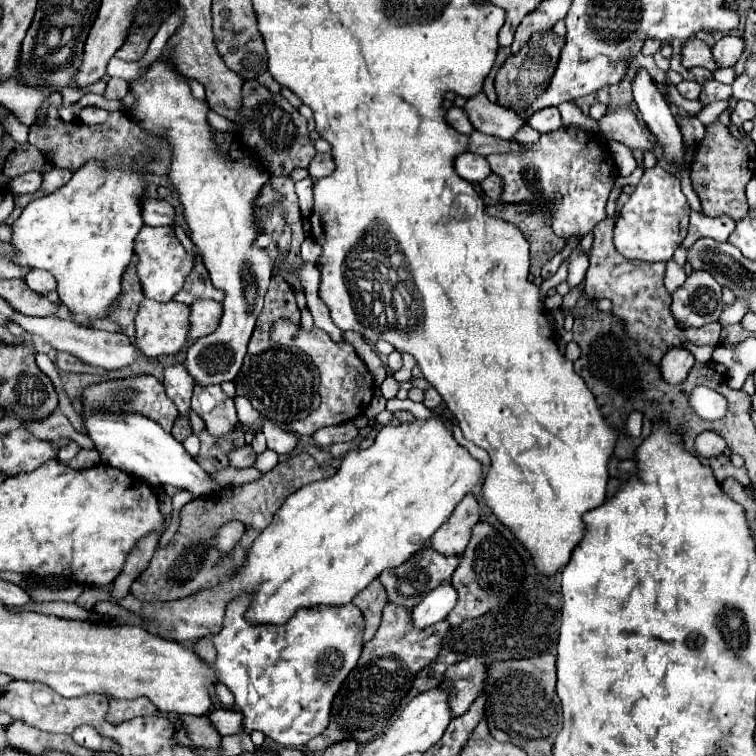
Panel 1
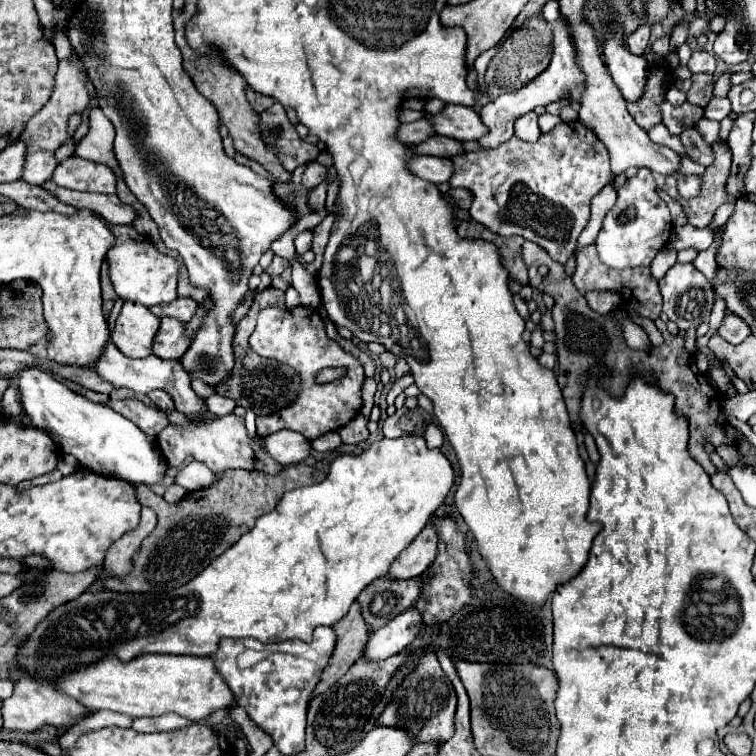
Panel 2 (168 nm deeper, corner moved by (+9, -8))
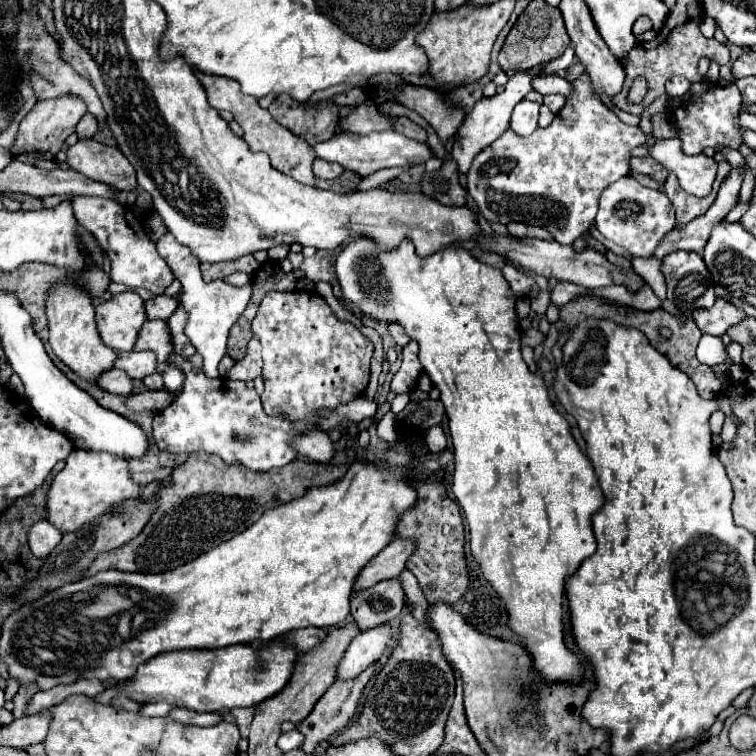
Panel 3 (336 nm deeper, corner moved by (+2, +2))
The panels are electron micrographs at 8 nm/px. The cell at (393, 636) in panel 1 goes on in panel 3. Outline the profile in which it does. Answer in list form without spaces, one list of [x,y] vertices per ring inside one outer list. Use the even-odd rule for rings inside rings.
[[[370,665],[366,671],[362,671],[362,673],[360,673],[358,677],[354,677],[354,679],[334,681],[334,683],[328,687],[328,691],[320,697],[320,701],[314,705],[312,713],[298,725],[298,729],[302,729],[302,733],[306,735],[306,741],[304,741],[302,749],[304,749],[308,755],[316,749],[318,743],[330,739],[334,733],[344,731],[344,729],[352,723],[352,719],[354,719],[354,715],[356,715],[356,707],[358,707],[360,697],[362,697],[362,691],[364,691],[366,683],[374,677],[376,669],[378,669],[378,665]]]

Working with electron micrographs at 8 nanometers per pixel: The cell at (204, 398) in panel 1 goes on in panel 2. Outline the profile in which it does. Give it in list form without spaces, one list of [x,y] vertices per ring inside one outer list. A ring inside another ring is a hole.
[[[109,343],[107,349],[105,349],[105,353],[101,355],[101,359],[93,365],[93,369],[105,381],[115,383],[115,387],[125,387],[125,389],[131,389],[135,393],[149,393],[153,389],[167,391],[173,397],[175,409],[181,411],[181,413],[185,413],[187,417],[195,419],[195,417],[201,417],[203,413],[207,413],[205,401],[191,389],[189,375],[181,367],[179,361],[165,361],[165,359],[159,359],[155,355],[149,355],[149,357],[143,357],[143,359],[131,359],[131,357],[125,357],[119,349],[115,349],[113,343]]]

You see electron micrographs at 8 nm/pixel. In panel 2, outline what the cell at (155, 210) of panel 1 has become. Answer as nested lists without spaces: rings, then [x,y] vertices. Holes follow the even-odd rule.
[[[45,181],[41,183],[41,187],[45,187],[45,191],[51,191],[51,195],[55,195],[61,203],[73,205],[77,209],[89,209],[95,211],[99,217],[103,217],[107,223],[115,223],[115,225],[131,225],[135,221],[135,211],[133,207],[125,205],[119,201],[117,195],[105,195],[105,193],[83,193],[83,191],[75,191],[75,189],[65,189],[59,187],[57,183]]]

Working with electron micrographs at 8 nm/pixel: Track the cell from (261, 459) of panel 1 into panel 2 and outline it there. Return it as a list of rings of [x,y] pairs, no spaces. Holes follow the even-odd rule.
[[[191,461],[189,465],[185,465],[177,475],[175,475],[175,483],[181,485],[187,491],[197,491],[203,487],[209,487],[217,477],[209,471],[209,467],[205,467],[199,461]]]

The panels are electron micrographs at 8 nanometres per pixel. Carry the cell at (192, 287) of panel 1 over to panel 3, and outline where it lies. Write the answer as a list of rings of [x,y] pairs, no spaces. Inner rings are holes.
[[[156,295],[146,301],[146,315],[148,315],[148,319],[168,319],[170,315],[174,315],[178,305],[180,303],[174,297]]]

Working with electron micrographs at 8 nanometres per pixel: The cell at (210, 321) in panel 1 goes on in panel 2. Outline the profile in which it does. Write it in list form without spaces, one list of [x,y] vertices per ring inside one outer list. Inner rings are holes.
[[[163,317],[159,331],[155,335],[155,343],[153,343],[153,355],[157,355],[159,359],[181,359],[183,353],[189,349],[191,341],[183,335],[185,323],[179,319],[171,319],[171,317]]]

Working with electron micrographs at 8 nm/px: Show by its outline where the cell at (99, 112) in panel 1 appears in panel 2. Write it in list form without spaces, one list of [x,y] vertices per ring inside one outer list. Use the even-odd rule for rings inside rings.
[[[67,140],[55,152],[55,158],[58,163],[64,161],[75,153],[76,143],[73,140]]]

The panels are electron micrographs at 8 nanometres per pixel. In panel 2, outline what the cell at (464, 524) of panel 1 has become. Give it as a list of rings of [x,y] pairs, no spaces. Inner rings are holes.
[[[425,527],[417,539],[411,541],[407,551],[399,553],[399,559],[391,563],[391,571],[387,571],[389,579],[413,579],[419,577],[437,555],[437,533],[433,527]]]

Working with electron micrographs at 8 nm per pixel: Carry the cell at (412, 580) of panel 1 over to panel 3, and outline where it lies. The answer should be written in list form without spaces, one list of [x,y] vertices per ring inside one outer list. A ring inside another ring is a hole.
[[[400,579],[380,581],[368,589],[356,591],[350,599],[352,617],[362,629],[396,619],[406,607],[406,593]]]

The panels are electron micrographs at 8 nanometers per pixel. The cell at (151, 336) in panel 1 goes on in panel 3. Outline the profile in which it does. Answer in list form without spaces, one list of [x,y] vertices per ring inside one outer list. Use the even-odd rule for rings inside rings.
[[[134,291],[114,295],[112,299],[100,303],[96,313],[102,341],[116,351],[132,351],[142,325],[148,321],[144,299]]]

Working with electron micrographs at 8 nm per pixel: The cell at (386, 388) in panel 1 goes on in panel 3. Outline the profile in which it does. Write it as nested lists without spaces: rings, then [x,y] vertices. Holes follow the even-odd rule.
[[[388,411],[388,413],[380,419],[380,423],[378,423],[378,435],[380,435],[380,439],[386,441],[388,445],[396,441],[396,437],[398,437],[398,423],[396,423],[396,415],[394,415],[392,411]]]

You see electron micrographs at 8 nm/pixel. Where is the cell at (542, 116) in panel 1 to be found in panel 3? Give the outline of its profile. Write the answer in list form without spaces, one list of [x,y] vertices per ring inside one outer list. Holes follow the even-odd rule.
[[[520,101],[514,107],[512,113],[512,121],[510,121],[510,129],[516,131],[518,135],[532,135],[538,129],[538,103],[532,101]]]

